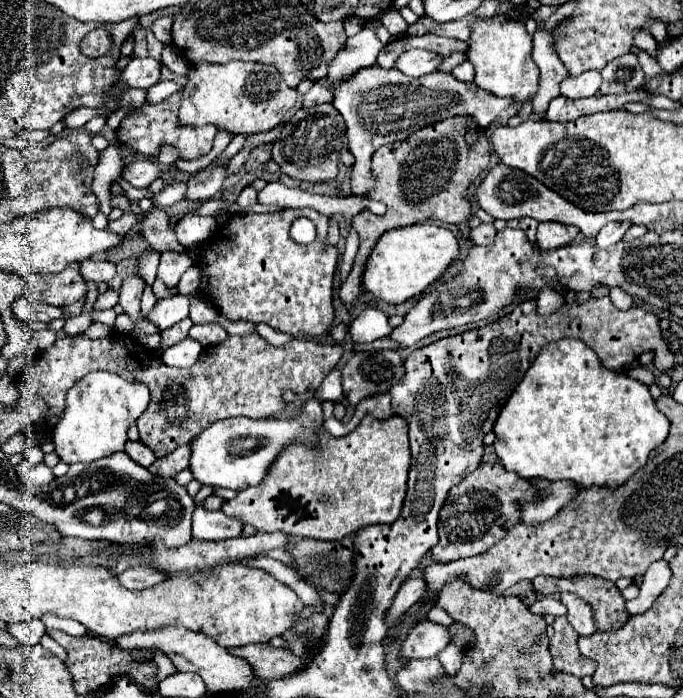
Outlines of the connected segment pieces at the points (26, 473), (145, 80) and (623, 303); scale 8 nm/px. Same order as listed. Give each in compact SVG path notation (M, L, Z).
M23 460L19 466L15 466L15 472L19 476L19 480L31 488L37 486L47 486L53 480L53 472L51 468L47 468L45 464L29 464L27 460Z
M145 56L145 58L133 58L129 66L121 72L117 86L121 90L125 88L151 88L153 84L159 82L161 76L161 62Z
M613 288L611 292L609 292L609 298L615 302L615 306L617 308L621 308L621 310L629 310L631 306L633 306L633 298L629 296L629 294L625 294L621 288Z

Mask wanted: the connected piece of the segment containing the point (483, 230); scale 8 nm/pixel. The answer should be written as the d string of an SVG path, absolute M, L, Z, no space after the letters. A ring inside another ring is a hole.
M479 224L477 228L471 228L469 240L479 246L489 246L489 244L493 244L495 234L497 234L497 230L493 224Z

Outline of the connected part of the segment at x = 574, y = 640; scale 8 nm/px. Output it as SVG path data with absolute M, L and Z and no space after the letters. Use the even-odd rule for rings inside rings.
M564 616L555 617L553 623L554 635L550 638L549 650L553 654L555 668L563 674L573 674L573 676L593 675L597 665L595 661L581 656L578 648L579 636L575 628L569 624Z

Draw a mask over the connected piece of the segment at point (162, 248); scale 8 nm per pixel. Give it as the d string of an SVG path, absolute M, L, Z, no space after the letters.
M153 204L153 210L147 212L145 222L141 224L141 234L155 252L167 252L167 250L185 252L185 246L177 242L175 232L171 230L169 216L157 204Z

